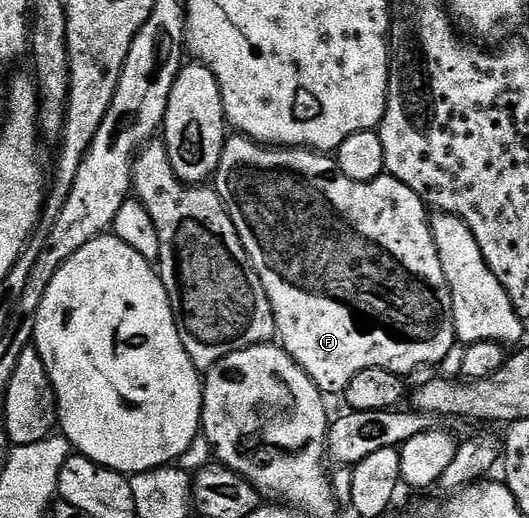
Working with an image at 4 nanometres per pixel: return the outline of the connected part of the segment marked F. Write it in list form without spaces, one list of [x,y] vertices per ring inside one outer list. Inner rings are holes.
[[[242,135],[228,136],[227,142],[223,144],[223,150],[221,151],[221,159],[219,160],[219,166],[215,169],[215,176],[213,178],[213,188],[219,197],[223,200],[223,205],[227,209],[227,213],[233,219],[235,224],[235,230],[237,235],[241,239],[241,243],[245,247],[245,251],[249,255],[251,265],[257,271],[257,275],[261,279],[261,283],[265,287],[267,292],[267,298],[269,303],[273,307],[273,315],[275,316],[275,332],[278,340],[281,342],[281,348],[285,350],[295,360],[301,368],[307,372],[309,379],[313,379],[313,383],[319,389],[319,392],[324,395],[330,395],[330,393],[342,394],[349,387],[349,383],[353,379],[353,375],[357,375],[361,371],[369,371],[370,369],[384,369],[390,373],[398,373],[400,375],[408,375],[414,369],[419,369],[422,365],[435,365],[438,361],[443,361],[451,353],[451,348],[457,345],[457,338],[455,335],[455,324],[453,323],[453,311],[451,310],[451,292],[447,286],[447,280],[445,279],[445,271],[441,271],[441,259],[437,255],[437,247],[433,243],[433,235],[431,234],[431,222],[428,214],[423,214],[424,210],[420,208],[418,204],[403,206],[406,203],[407,197],[412,196],[412,191],[409,187],[405,187],[405,183],[401,183],[398,177],[390,175],[384,175],[373,179],[372,181],[364,182],[354,181],[344,175],[339,170],[336,158],[326,153],[321,153],[313,149],[301,149],[298,147],[268,147],[266,145],[260,145],[258,141],[254,141],[252,137],[244,137]],[[363,189],[368,189],[373,196],[368,201],[363,201]]]

